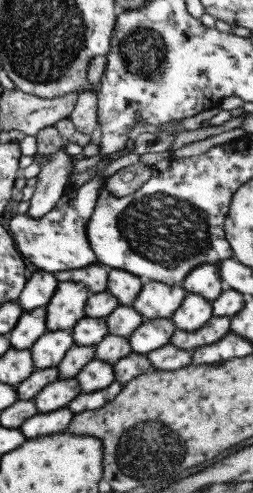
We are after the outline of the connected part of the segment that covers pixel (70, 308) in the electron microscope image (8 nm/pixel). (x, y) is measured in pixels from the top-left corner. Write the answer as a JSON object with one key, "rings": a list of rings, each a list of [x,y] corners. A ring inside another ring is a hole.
{"rings":[[[61,282],[44,306],[48,331],[69,331],[83,314],[89,293],[81,283]]]}

